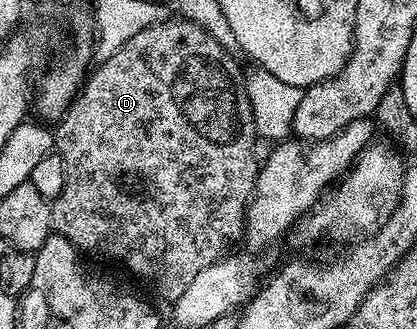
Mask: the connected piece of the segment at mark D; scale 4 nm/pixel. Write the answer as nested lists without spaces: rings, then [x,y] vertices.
[[[163,20],[144,32],[136,32],[120,52],[101,59],[89,71],[82,88],[75,96],[67,112],[56,123],[54,150],[56,158],[62,161],[62,187],[50,202],[50,228],[53,233],[64,236],[76,249],[90,254],[103,254],[114,262],[123,262],[142,282],[147,282],[166,304],[172,304],[184,296],[188,284],[198,273],[204,272],[213,262],[227,253],[226,245],[243,237],[246,209],[254,197],[254,186],[260,167],[259,159],[254,159],[254,113],[246,95],[243,71],[238,71],[239,63],[231,58],[208,32],[199,24],[177,20]]]

